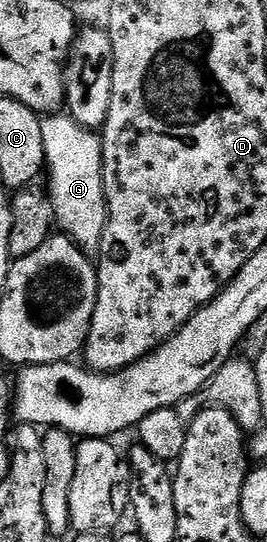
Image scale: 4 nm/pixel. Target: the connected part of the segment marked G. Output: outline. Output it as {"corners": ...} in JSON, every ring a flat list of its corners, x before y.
{"corners":[[63,112,42,119,41,136,47,149,46,169,49,174,51,170,49,197,58,229,82,250,98,251,109,217,103,183,103,139,94,129,83,126]]}

